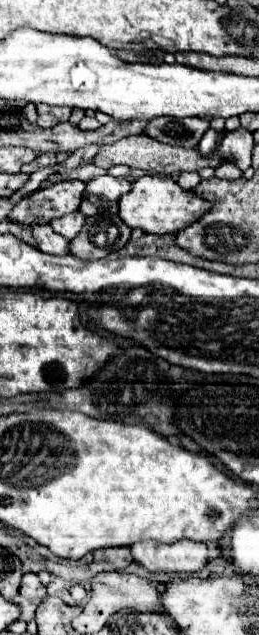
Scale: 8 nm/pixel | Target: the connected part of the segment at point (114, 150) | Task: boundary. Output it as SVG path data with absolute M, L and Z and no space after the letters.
M139 134L139 136L127 136L127 138L121 138L113 144L105 144L105 146L99 146L99 152L97 156L93 158L95 166L101 166L101 168L111 168L115 164L127 164L131 168L139 168L139 170L147 170L147 172L153 172L153 174L163 174L163 176L169 176L173 172L191 172L191 170L199 170L203 166L211 166L211 168L217 168L223 164L223 160L219 158L217 152L209 154L209 156L201 156L199 150L187 150L187 148L181 148L181 146L169 146L169 144L161 144L157 140L153 140L151 136L147 134Z

